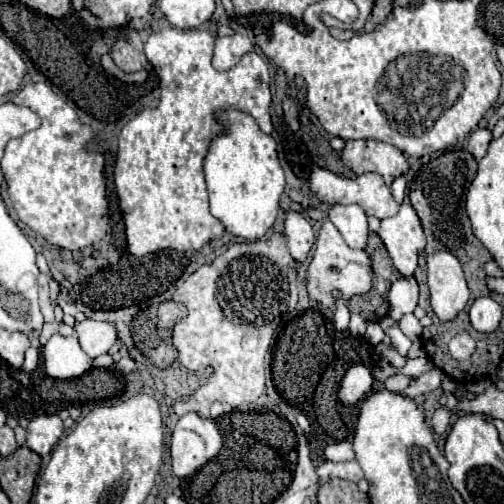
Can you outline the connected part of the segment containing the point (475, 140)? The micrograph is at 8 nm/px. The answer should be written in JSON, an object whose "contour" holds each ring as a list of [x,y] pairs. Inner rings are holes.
{"contour":[[[478,128],[478,130],[474,130],[474,132],[470,134],[470,138],[468,138],[468,150],[470,150],[470,154],[472,154],[476,160],[480,160],[480,158],[484,158],[490,142],[492,142],[492,132]]]}

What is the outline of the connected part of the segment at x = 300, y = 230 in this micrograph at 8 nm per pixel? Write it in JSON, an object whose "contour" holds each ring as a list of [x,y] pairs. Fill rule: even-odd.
{"contour":[[[296,212],[286,214],[286,238],[290,254],[296,262],[304,262],[310,254],[310,248],[314,246],[314,230],[308,220],[304,220]]]}

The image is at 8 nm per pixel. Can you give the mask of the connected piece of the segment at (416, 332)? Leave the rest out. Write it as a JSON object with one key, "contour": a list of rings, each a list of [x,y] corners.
{"contour":[[[406,314],[404,318],[400,318],[398,328],[400,328],[412,342],[418,342],[420,336],[422,336],[422,326],[420,326],[420,322],[418,322],[418,318],[416,318],[414,314]]]}

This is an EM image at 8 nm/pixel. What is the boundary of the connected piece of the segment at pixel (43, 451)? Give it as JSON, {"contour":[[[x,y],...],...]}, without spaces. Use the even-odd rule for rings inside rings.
{"contour":[[[44,414],[30,420],[26,428],[26,446],[42,458],[50,454],[52,446],[62,436],[64,426],[58,414]]]}

